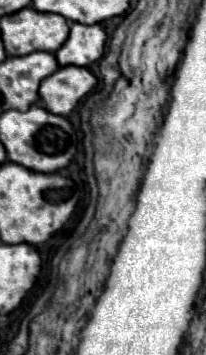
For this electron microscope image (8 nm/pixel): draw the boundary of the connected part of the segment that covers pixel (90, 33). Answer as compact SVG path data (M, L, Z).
M78 24L70 28L70 36L64 46L56 52L60 66L90 66L102 58L106 44L106 32L100 24Z

